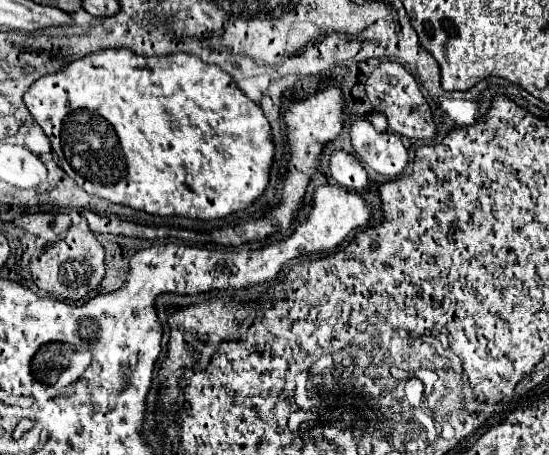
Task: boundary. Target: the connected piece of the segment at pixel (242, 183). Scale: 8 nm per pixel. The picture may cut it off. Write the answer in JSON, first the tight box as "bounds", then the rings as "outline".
{"bounds":[23,49,275,221],"outline":[[[103,49],[103,51],[83,57],[81,61],[73,61],[71,65],[67,65],[63,71],[59,71],[55,75],[41,77],[39,81],[35,81],[29,87],[29,91],[23,95],[23,99],[25,99],[29,113],[37,121],[37,125],[49,137],[51,147],[57,153],[65,173],[71,179],[75,179],[75,183],[79,187],[83,187],[89,195],[95,195],[95,197],[101,197],[101,199],[107,199],[113,203],[129,205],[133,209],[141,209],[141,211],[149,213],[149,215],[159,215],[159,217],[179,215],[179,217],[187,217],[187,219],[213,221],[213,219],[223,219],[231,213],[247,209],[269,187],[269,173],[271,173],[271,165],[273,165],[273,157],[275,157],[275,141],[273,141],[273,133],[271,133],[271,125],[269,125],[267,117],[261,113],[261,107],[257,103],[253,103],[235,85],[233,77],[227,71],[223,71],[217,65],[203,63],[195,55],[175,53],[175,55],[165,55],[165,57],[141,57],[141,55],[135,55],[133,51],[129,53],[129,49]]]}

